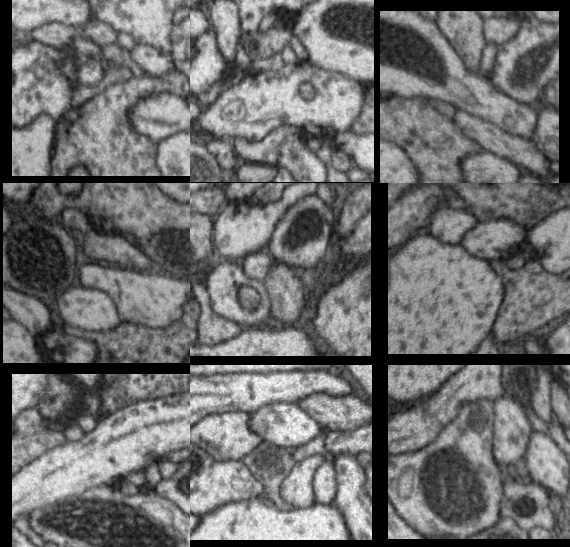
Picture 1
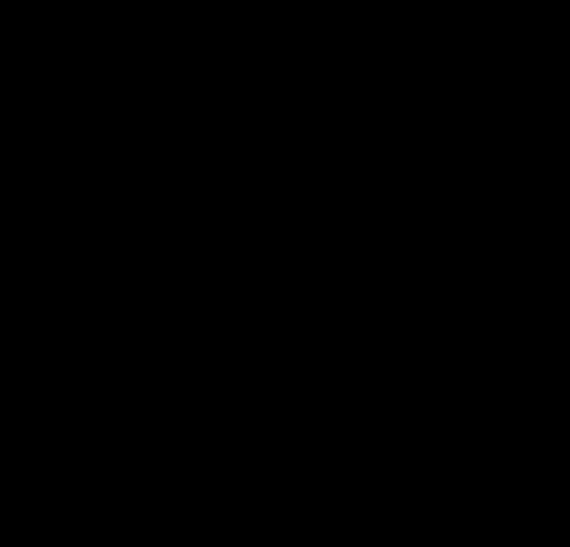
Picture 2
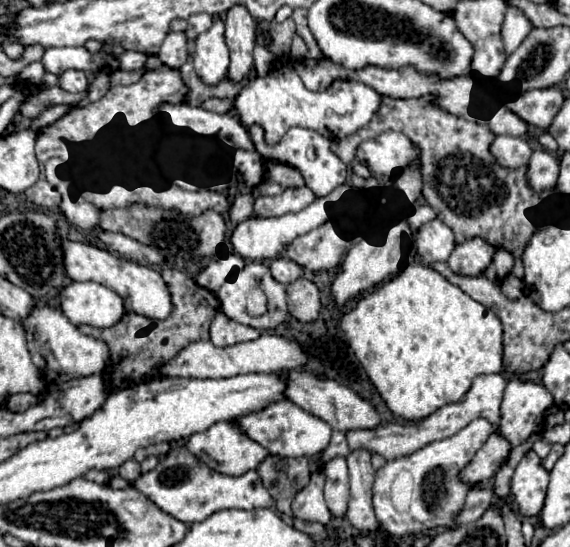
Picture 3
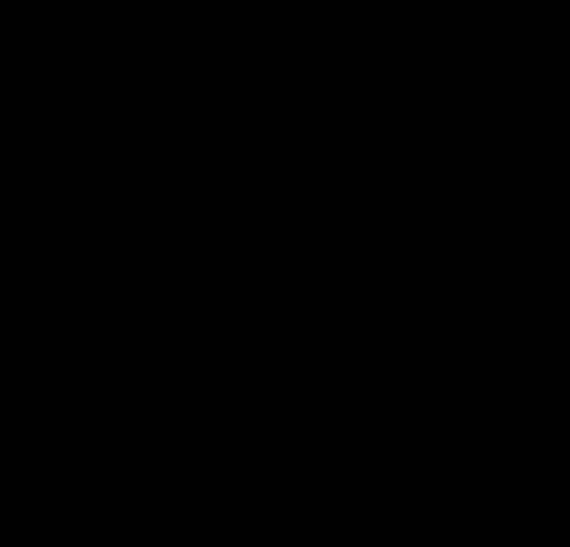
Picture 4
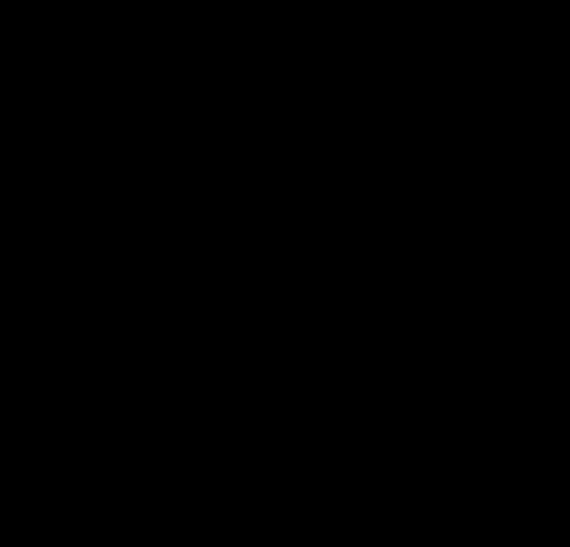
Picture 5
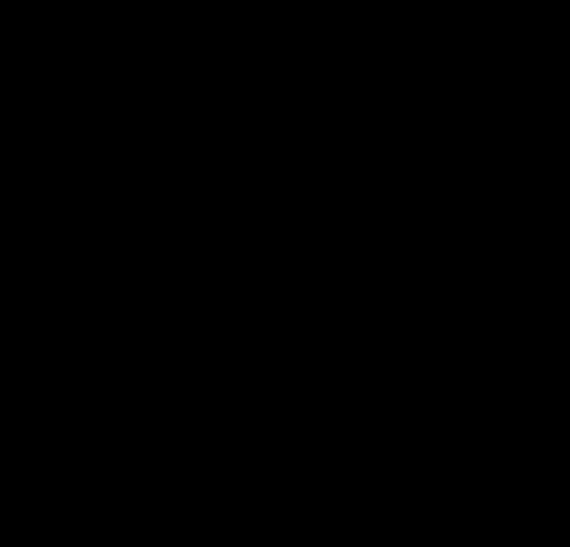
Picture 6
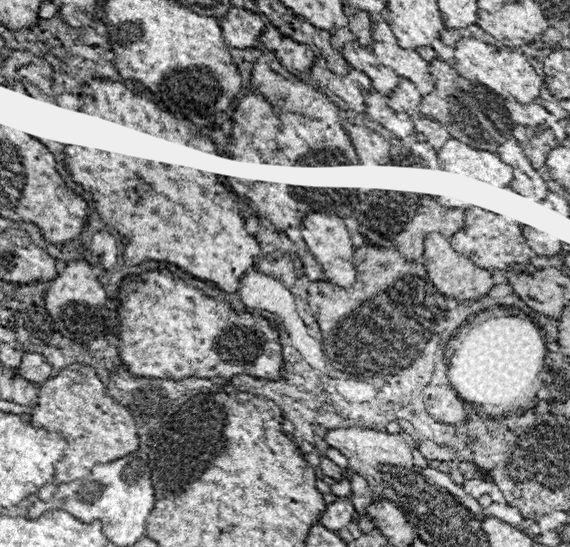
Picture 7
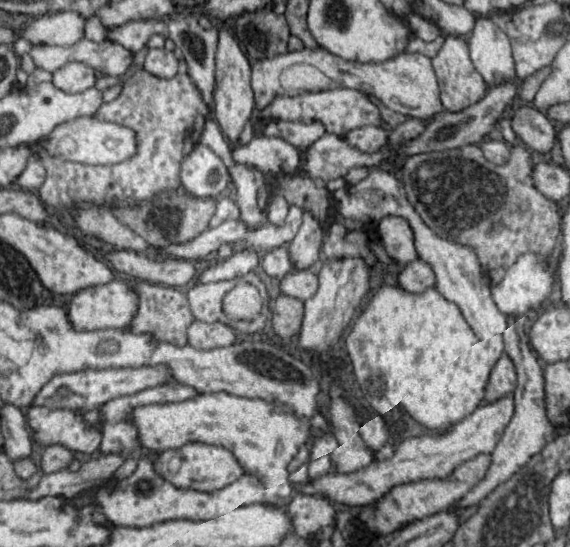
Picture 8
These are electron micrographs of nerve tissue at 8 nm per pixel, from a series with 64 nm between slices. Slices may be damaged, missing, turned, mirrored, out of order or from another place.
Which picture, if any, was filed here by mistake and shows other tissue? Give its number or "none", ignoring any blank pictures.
7

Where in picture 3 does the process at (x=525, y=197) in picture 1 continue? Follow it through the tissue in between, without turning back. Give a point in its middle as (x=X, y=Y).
(x=462, y=183)

